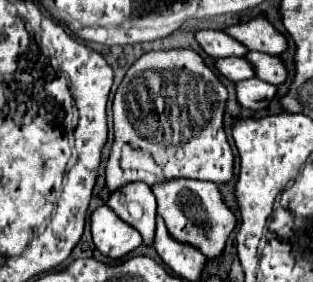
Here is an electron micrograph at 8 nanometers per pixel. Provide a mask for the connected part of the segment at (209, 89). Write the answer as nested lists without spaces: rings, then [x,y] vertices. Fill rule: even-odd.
[[[168,49],[168,51],[148,51],[144,53],[126,73],[124,81],[120,83],[116,97],[114,97],[114,141],[110,149],[110,157],[106,161],[106,187],[110,193],[120,189],[132,181],[144,181],[146,185],[154,187],[158,177],[144,171],[124,171],[120,169],[120,151],[126,143],[138,147],[152,155],[154,163],[162,169],[164,179],[198,179],[198,181],[212,181],[216,185],[228,183],[234,177],[234,155],[224,131],[224,113],[226,113],[228,91],[218,79],[218,75],[204,63],[200,53],[194,49]],[[176,99],[184,99],[184,111],[176,103]],[[170,101],[178,107],[178,115],[170,117]]]

